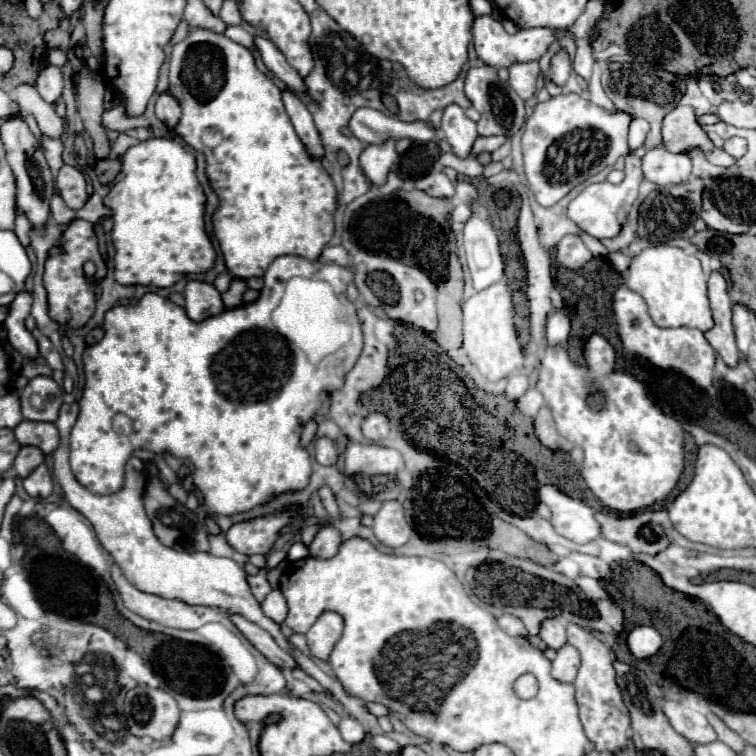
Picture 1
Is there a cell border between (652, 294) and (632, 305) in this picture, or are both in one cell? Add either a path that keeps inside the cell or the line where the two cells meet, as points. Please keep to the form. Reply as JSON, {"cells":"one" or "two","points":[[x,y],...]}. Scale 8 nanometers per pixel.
{"cells":"two","points":[[624,285],[641,296],[646,302],[651,320],[659,326]]}

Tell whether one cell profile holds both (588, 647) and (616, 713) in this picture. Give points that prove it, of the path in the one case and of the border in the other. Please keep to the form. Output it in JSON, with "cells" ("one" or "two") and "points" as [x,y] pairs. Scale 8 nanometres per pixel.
{"cells":"one","points":[[600,709],[615,711]]}

